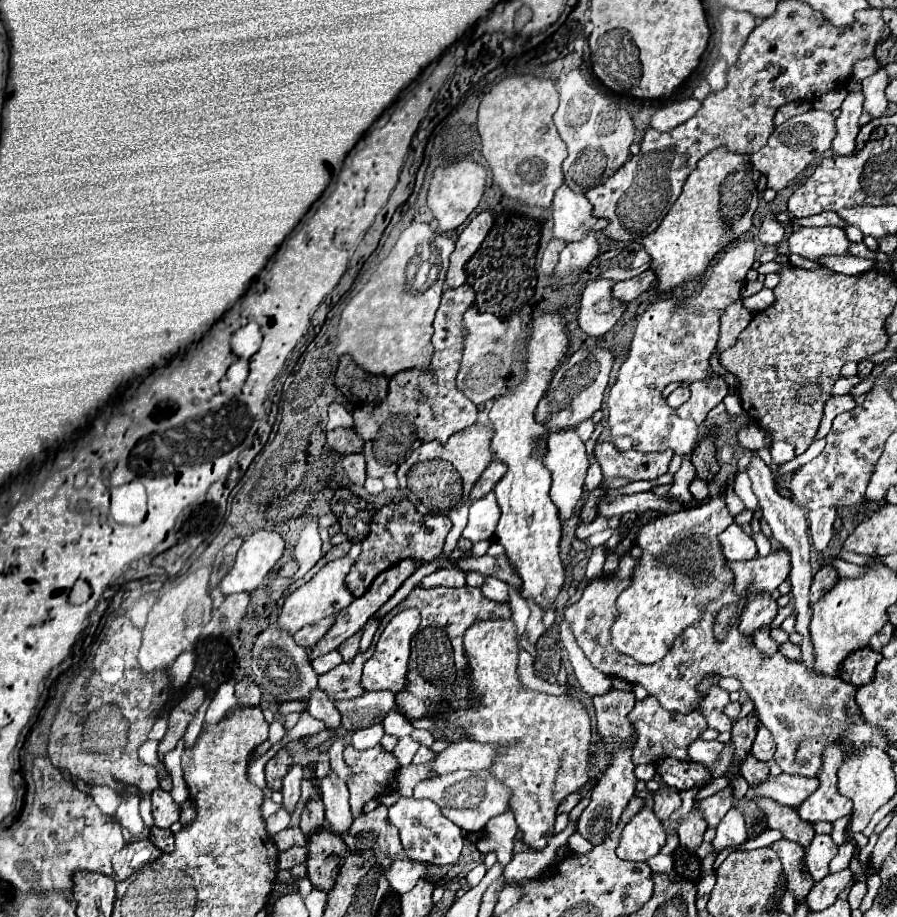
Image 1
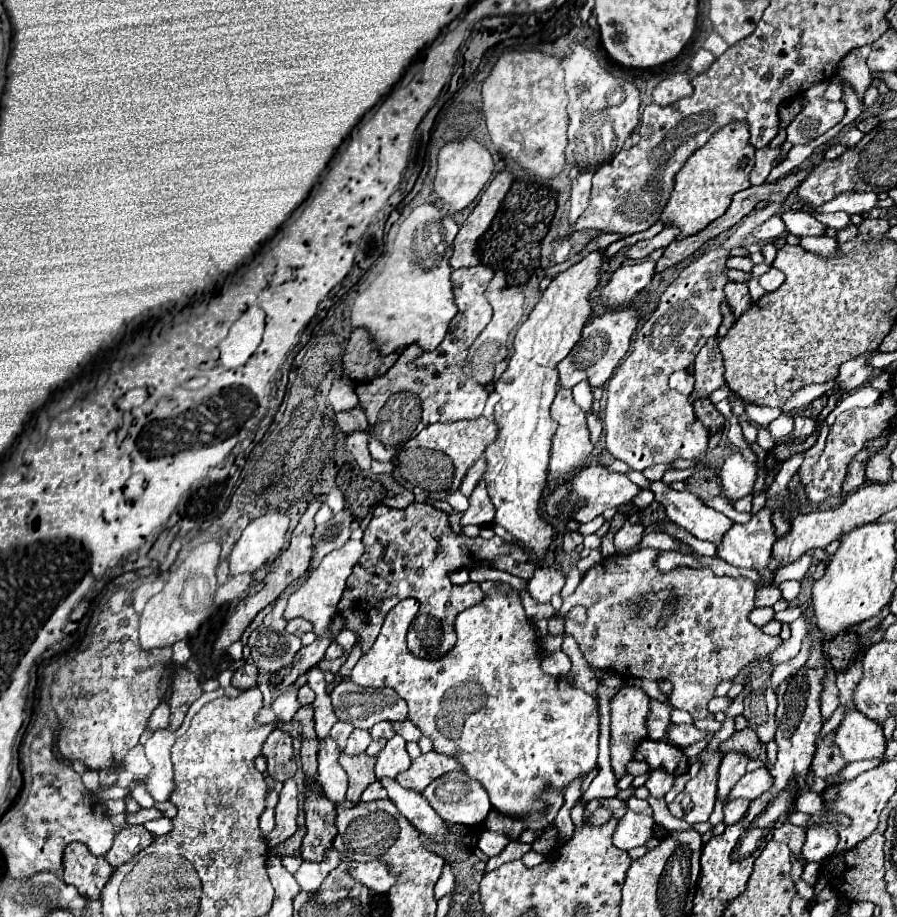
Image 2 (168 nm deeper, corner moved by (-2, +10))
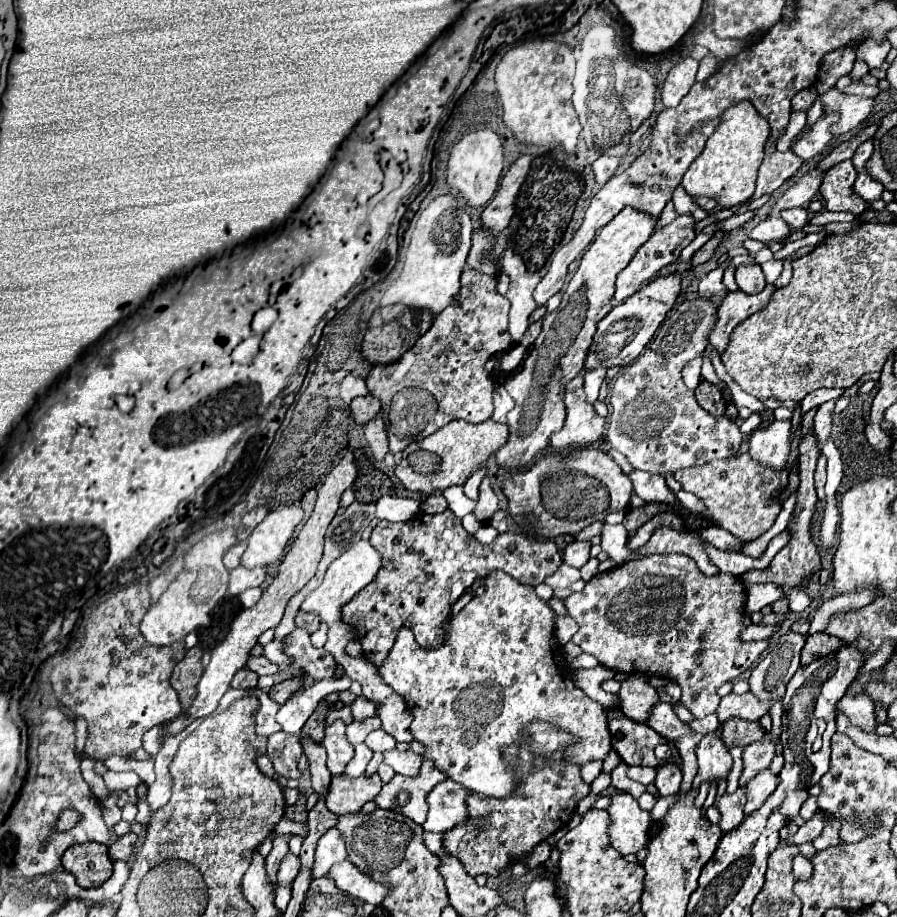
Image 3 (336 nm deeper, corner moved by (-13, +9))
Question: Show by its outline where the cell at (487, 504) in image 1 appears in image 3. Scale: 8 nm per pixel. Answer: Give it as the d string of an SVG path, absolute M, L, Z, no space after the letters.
M484 478L482 484L480 484L480 498L478 498L478 502L476 502L474 514L476 514L476 518L484 524L484 522L488 522L488 520L492 518L492 514L494 514L496 510L498 510L498 496L494 494L488 478Z

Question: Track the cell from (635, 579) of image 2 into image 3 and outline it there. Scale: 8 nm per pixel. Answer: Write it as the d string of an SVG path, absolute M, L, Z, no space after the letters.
M654 554L616 566L610 572L596 574L586 582L582 592L570 594L564 600L564 606L568 616L580 626L572 642L578 644L582 652L596 656L602 666L614 672L658 674L676 680L682 688L680 704L684 704L694 718L704 718L718 708L720 696L716 690L724 682L732 682L736 676L744 674L768 648L768 640L746 644L738 640L740 630L744 630L744 600L744 584L740 578L732 574L704 576L696 562L686 554Z

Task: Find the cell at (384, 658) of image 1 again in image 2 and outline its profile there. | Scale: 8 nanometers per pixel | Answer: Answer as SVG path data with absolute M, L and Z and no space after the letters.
M503 583L503 587L499 591L491 591L485 595L485 599L479 605L473 605L465 611L461 611L455 619L455 633L457 633L457 643L453 647L453 651L449 651L449 655L445 655L443 659L437 661L427 661L427 659L417 659L409 653L407 649L407 629L409 629L409 621L413 621L413 607L407 607L405 603L413 603L413 601L401 601L399 605L395 605L387 617L385 623L381 627L381 633L375 641L375 645L361 655L361 659L357 661L357 665L351 671L351 681L361 685L361 687L393 687L409 705L409 719L421 729L421 733L425 737L429 737L433 741L433 749L439 753L447 753L459 759L459 763L463 763L463 771L471 777L475 777L477 781L481 781L481 785L485 785L489 799L493 803L495 809L499 809L503 815L515 817L515 819L541 819L547 815L549 807L545 805L545 801L541 799L541 793L551 787L551 789L567 789L571 781L575 781L577 777L587 775L595 765L597 765L597 739L599 739L599 719L597 719L597 703L595 699L573 687L565 677L553 677L541 671L539 663L541 663L541 645L537 639L537 633L531 625L531 621L525 615L525 609L521 605L519 593L513 591L509 585Z

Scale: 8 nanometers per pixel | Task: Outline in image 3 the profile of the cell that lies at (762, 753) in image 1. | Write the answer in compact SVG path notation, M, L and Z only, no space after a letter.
M794 632L774 634L770 638L770 646L764 652L766 656L752 670L750 676L750 692L758 700L780 700L786 684L800 668L800 650L806 638Z

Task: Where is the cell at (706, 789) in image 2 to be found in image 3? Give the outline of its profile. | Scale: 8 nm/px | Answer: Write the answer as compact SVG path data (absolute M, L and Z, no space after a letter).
M716 732L706 734L698 742L696 758L698 758L698 774L694 778L694 788L698 788L702 780L726 778L732 768L732 756L724 746L722 738L716 736Z

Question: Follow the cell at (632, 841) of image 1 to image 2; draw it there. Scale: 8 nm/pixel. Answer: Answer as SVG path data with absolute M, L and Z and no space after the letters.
M637 797L627 799L627 813L619 819L617 831L613 835L613 845L623 851L631 851L633 847L645 845L653 837L653 811L647 801Z

